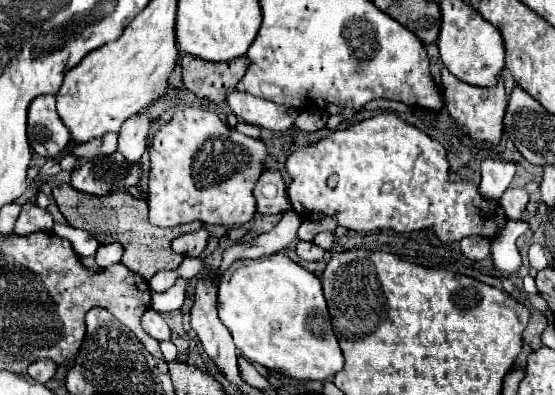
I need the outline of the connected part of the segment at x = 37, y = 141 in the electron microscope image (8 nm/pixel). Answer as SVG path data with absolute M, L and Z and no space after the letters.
M40 95L28 109L28 141L30 147L42 157L60 155L70 141L70 133L58 121L54 95Z

